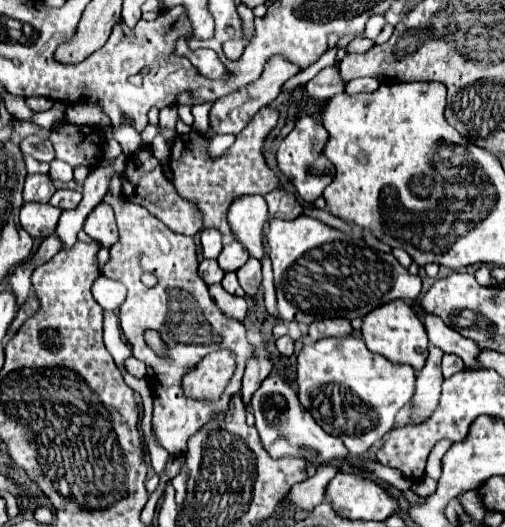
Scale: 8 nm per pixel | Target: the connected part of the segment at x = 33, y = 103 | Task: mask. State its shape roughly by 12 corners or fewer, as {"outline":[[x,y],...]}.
{"outline":[[26,97],[26,105],[32,111],[46,111],[52,107],[50,99]]}

